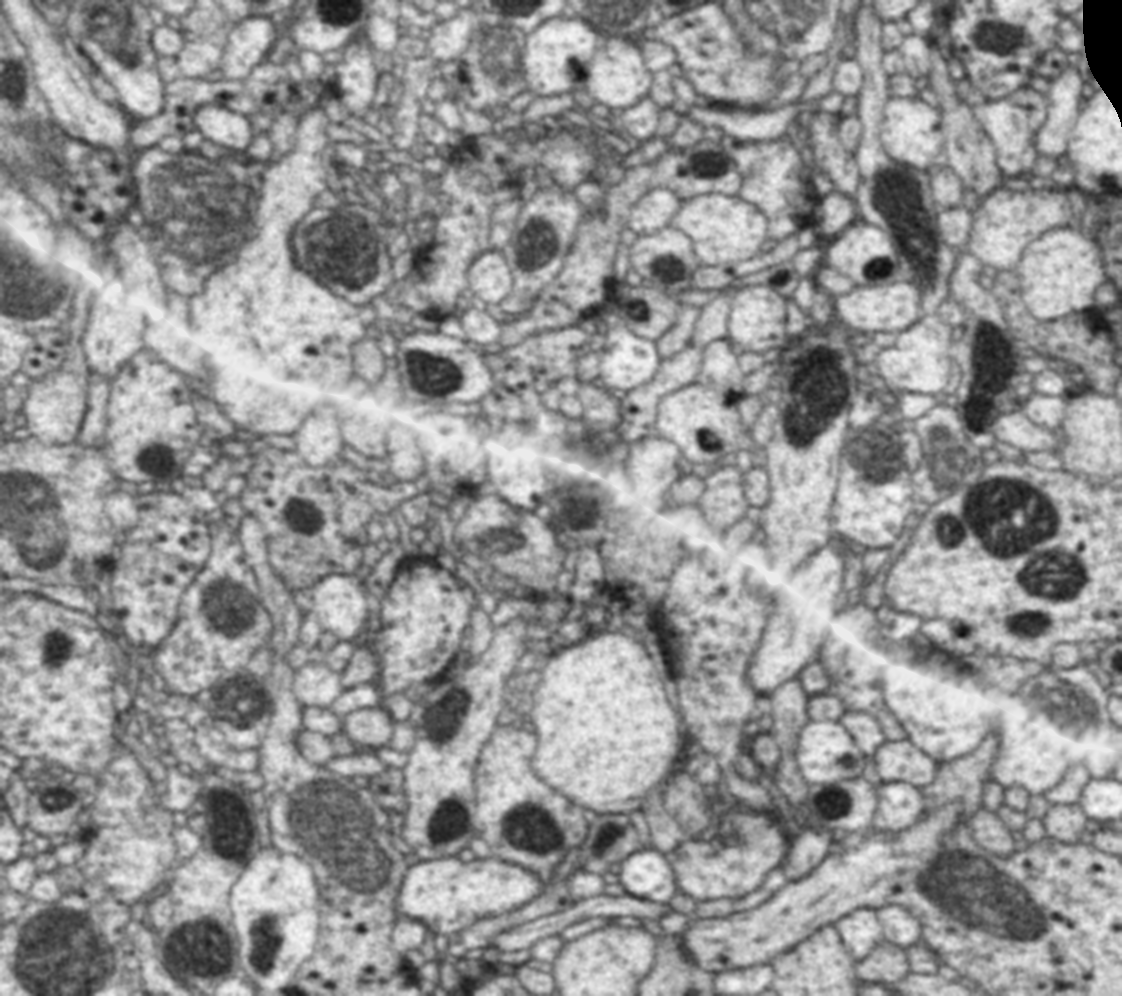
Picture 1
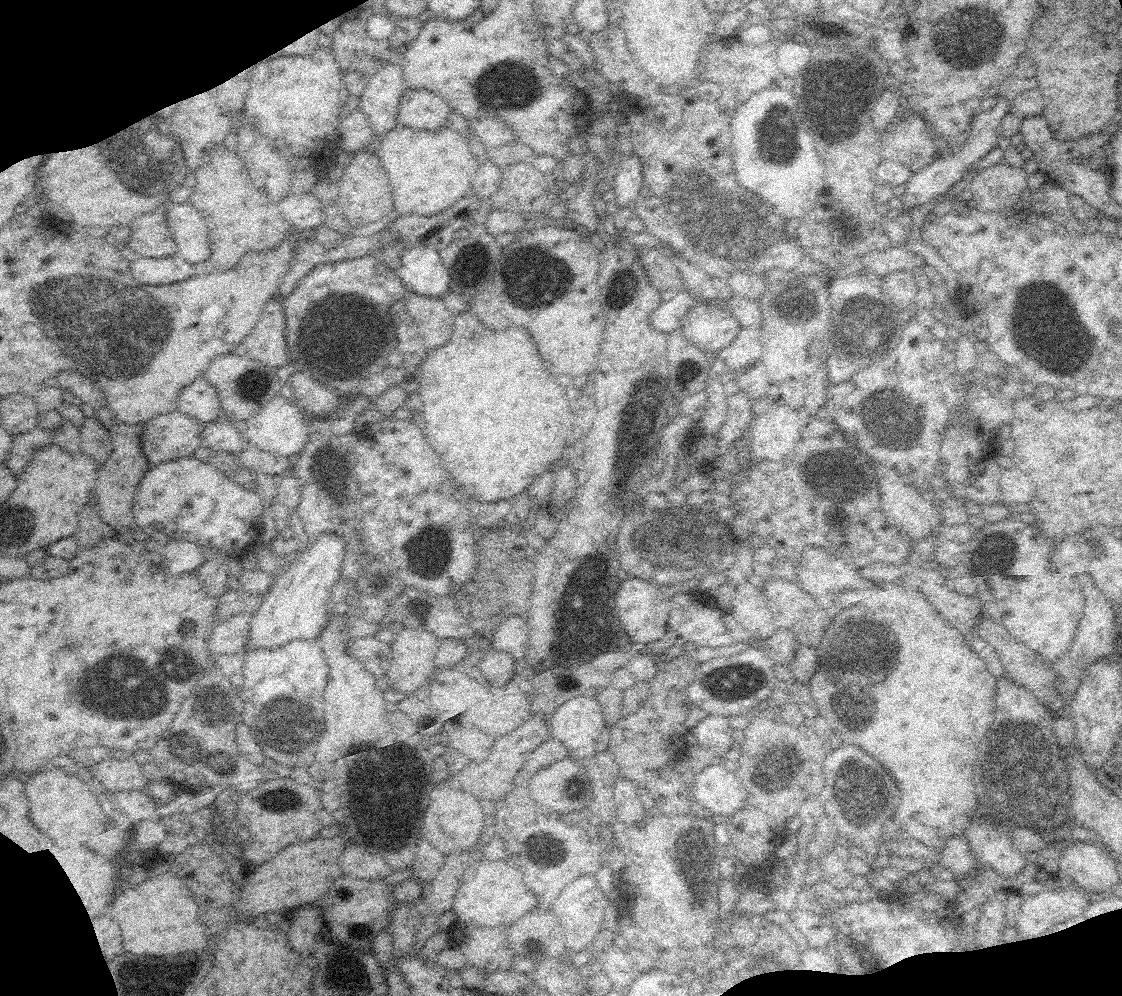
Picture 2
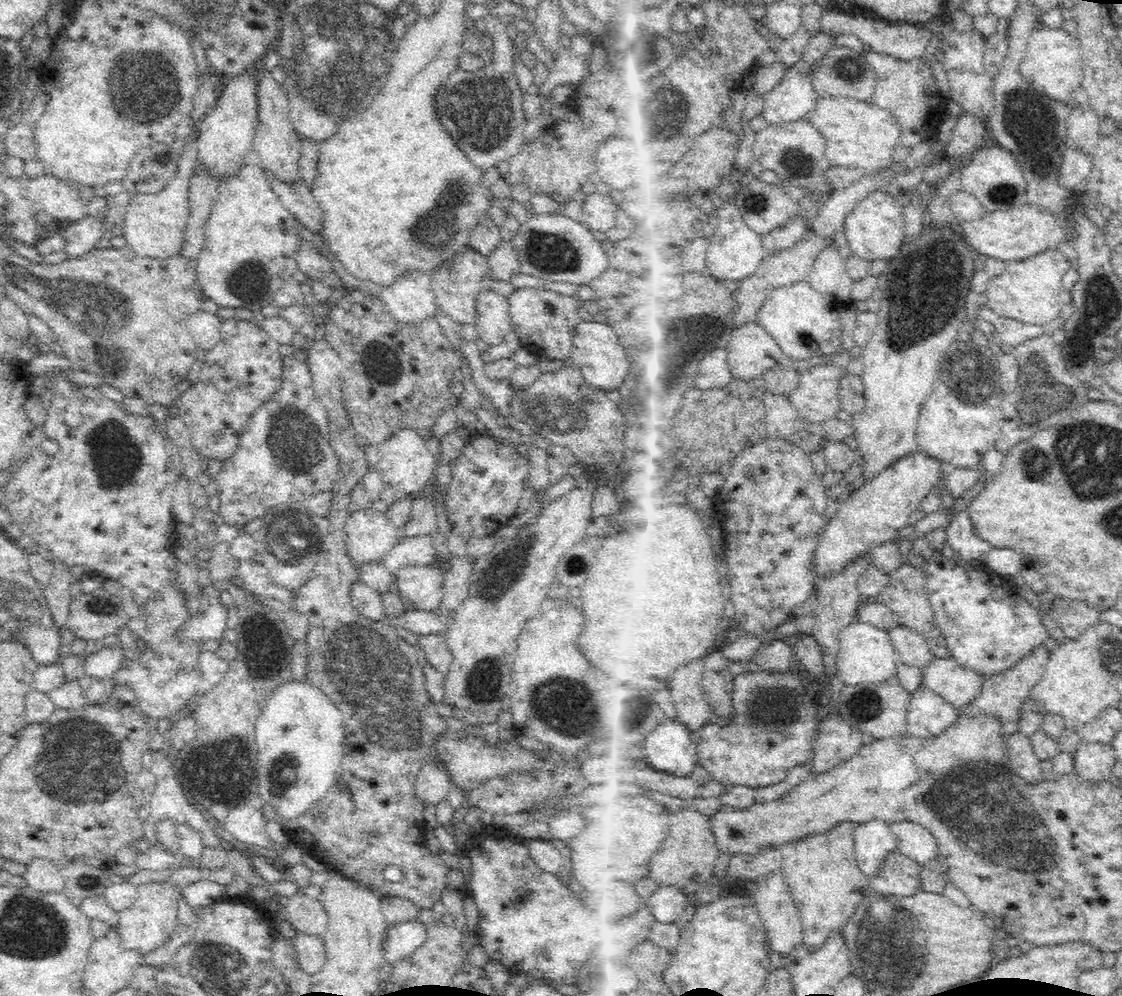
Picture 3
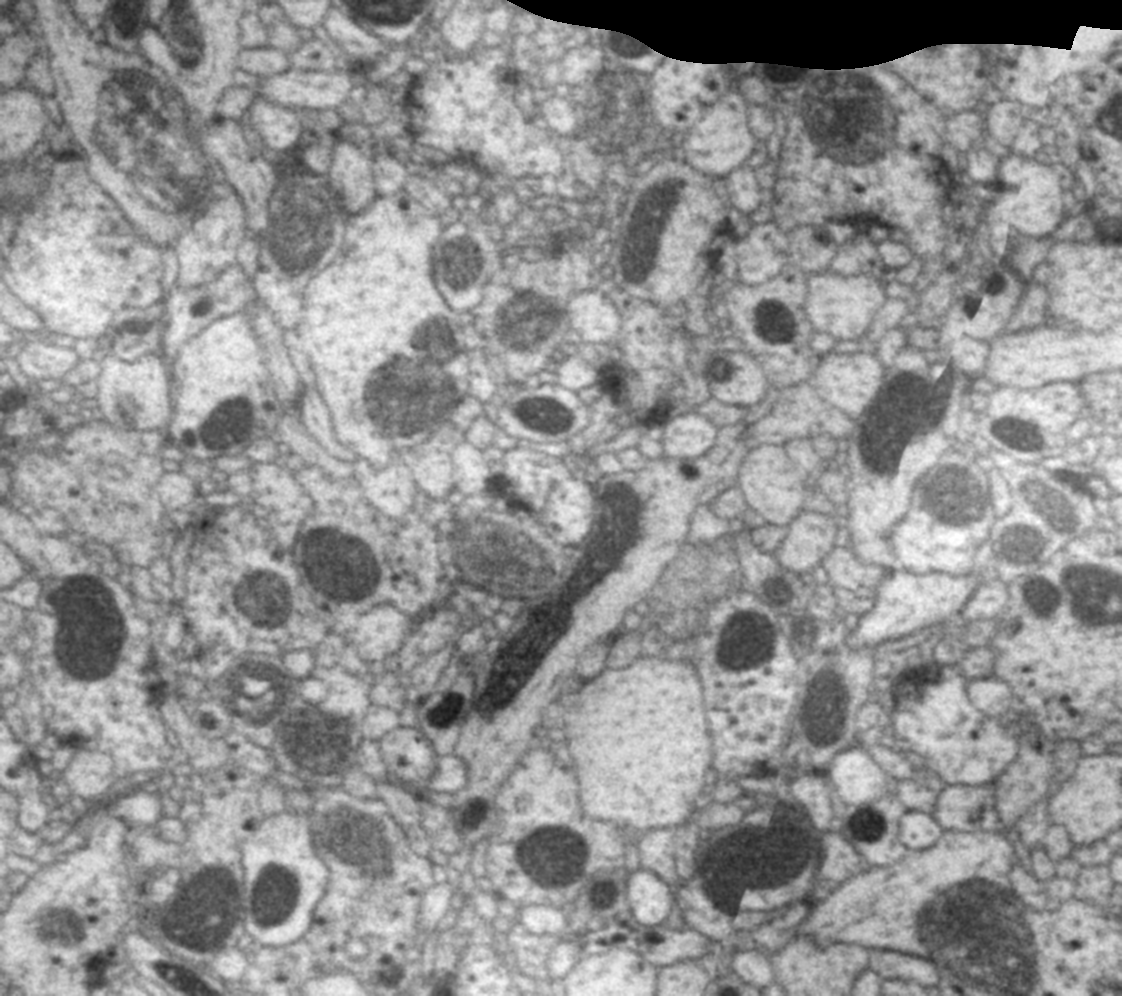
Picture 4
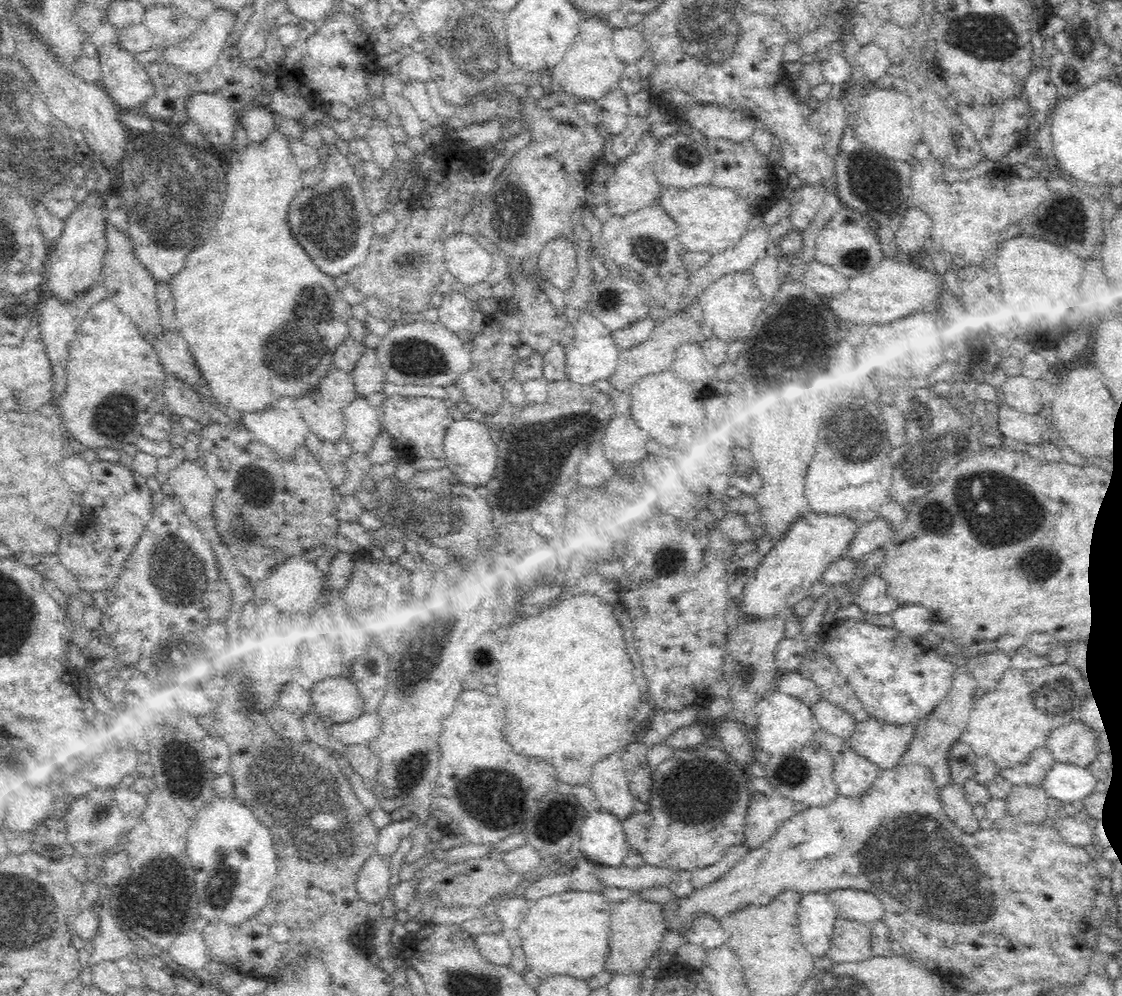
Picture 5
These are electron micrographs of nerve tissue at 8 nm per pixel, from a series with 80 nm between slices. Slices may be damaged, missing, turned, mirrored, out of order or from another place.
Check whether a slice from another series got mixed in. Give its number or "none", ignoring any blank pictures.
none

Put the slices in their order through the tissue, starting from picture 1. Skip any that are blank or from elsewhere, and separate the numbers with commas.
1, 3, 5, 2, 4

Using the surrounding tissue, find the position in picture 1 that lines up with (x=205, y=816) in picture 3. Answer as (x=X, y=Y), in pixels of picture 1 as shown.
(x=195, y=989)

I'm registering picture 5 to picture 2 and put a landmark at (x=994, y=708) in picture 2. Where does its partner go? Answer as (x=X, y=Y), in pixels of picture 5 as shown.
(x=182, y=266)

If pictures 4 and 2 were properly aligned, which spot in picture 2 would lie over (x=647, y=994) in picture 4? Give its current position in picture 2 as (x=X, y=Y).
(x=393, y=186)

